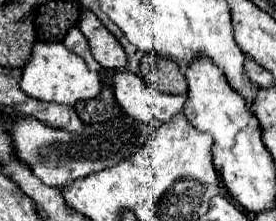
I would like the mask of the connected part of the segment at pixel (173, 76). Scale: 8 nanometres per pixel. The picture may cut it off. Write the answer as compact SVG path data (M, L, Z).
M147 53L141 59L141 77L147 85L151 85L157 91L171 93L171 95L185 95L187 93L187 81L181 73L179 65L165 57L155 57L155 53Z

